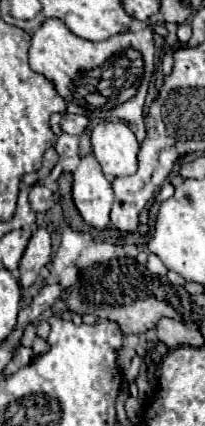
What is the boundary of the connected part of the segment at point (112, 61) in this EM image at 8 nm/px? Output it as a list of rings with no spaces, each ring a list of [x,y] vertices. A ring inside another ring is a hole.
[[[51,18],[31,38],[29,66],[35,72],[47,76],[55,84],[57,92],[67,102],[67,112],[87,116],[89,120],[123,120],[129,124],[137,140],[143,142],[145,140],[143,106],[145,106],[145,96],[147,96],[153,70],[155,70],[153,56],[155,56],[155,44],[153,44],[153,34],[149,28],[143,28],[139,32],[119,32],[107,40],[89,42],[75,36],[61,20]]]

